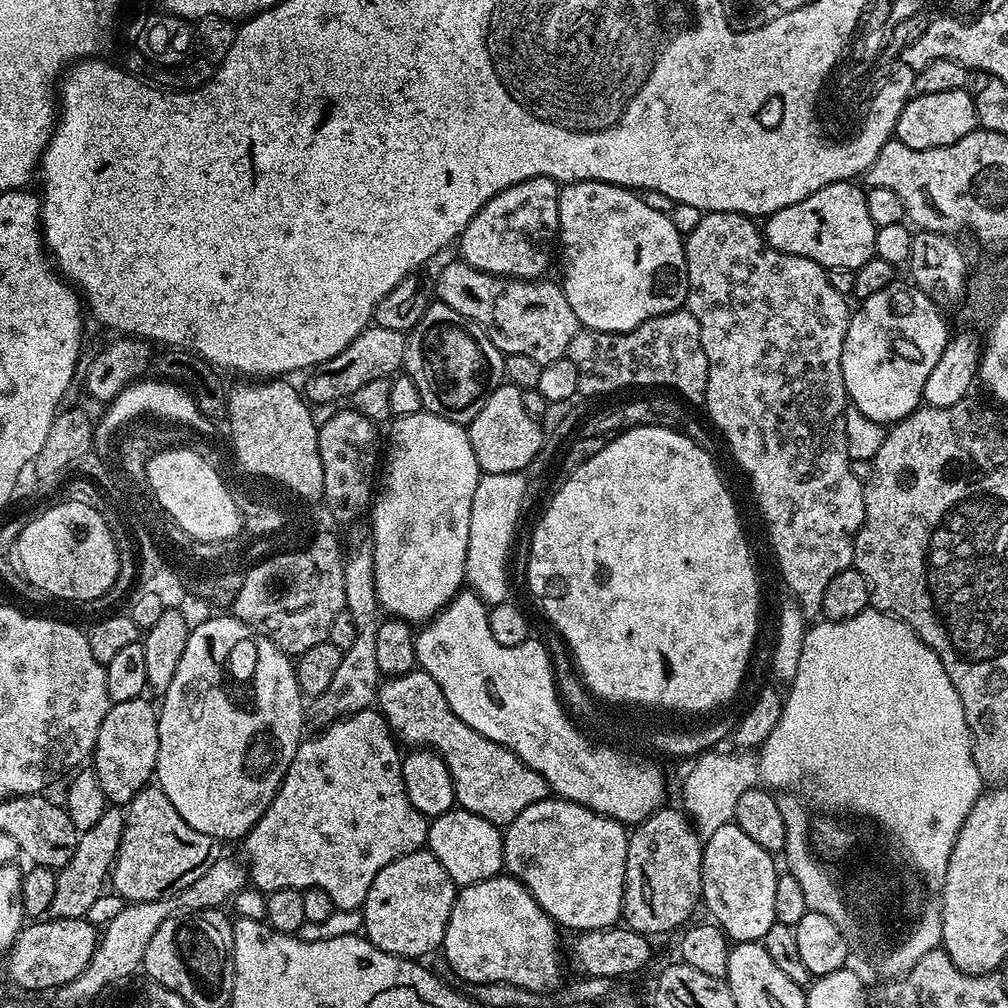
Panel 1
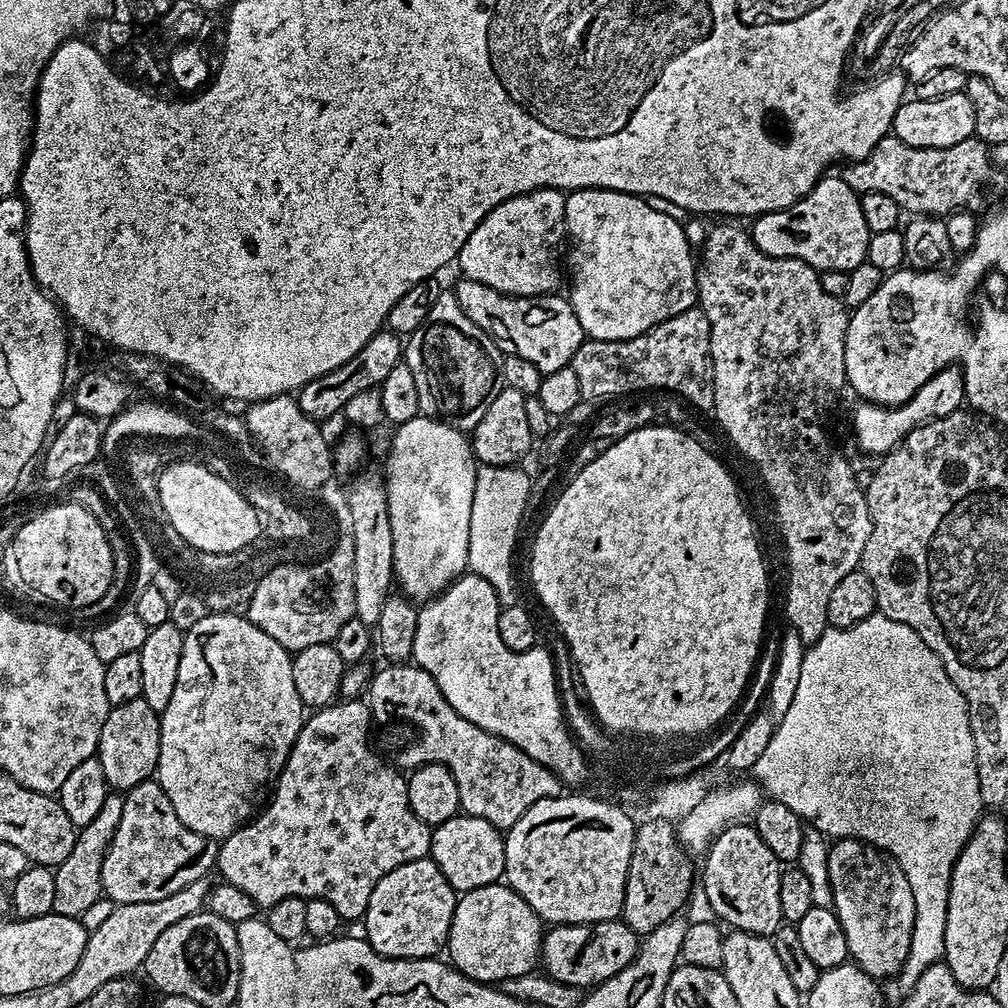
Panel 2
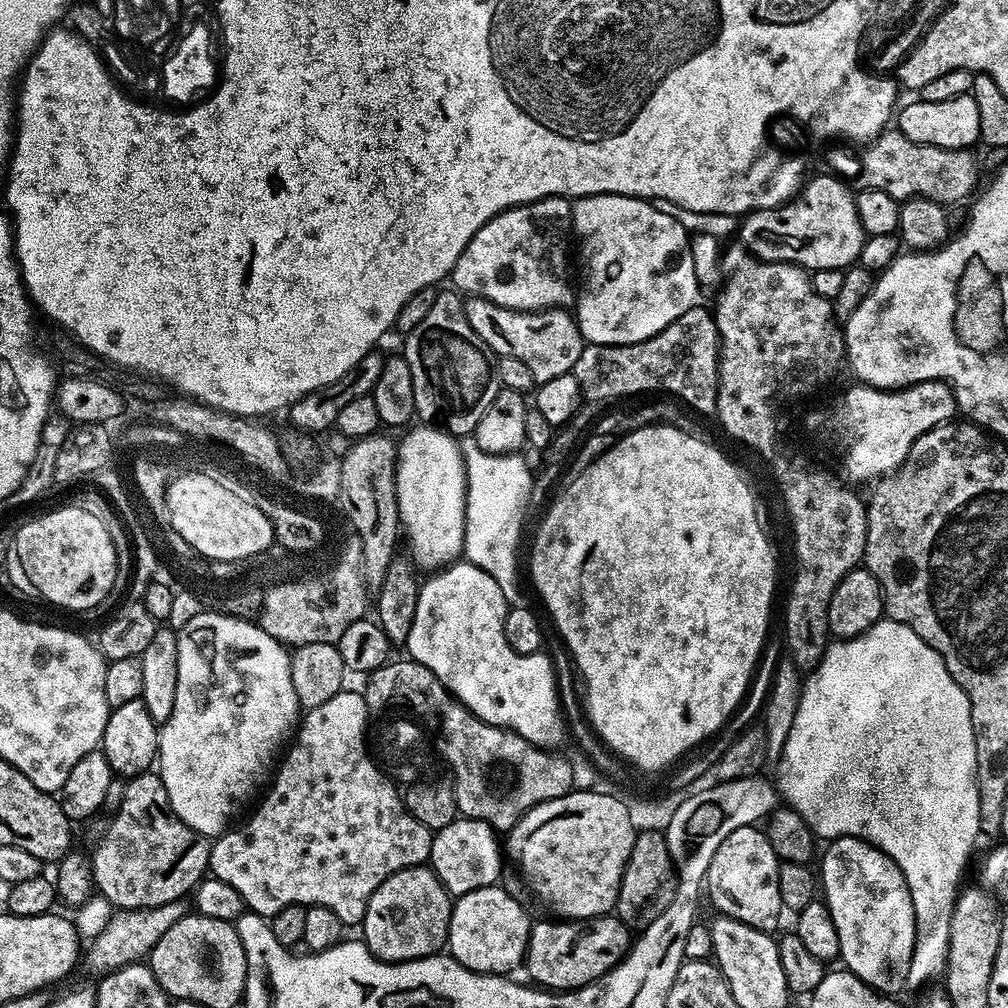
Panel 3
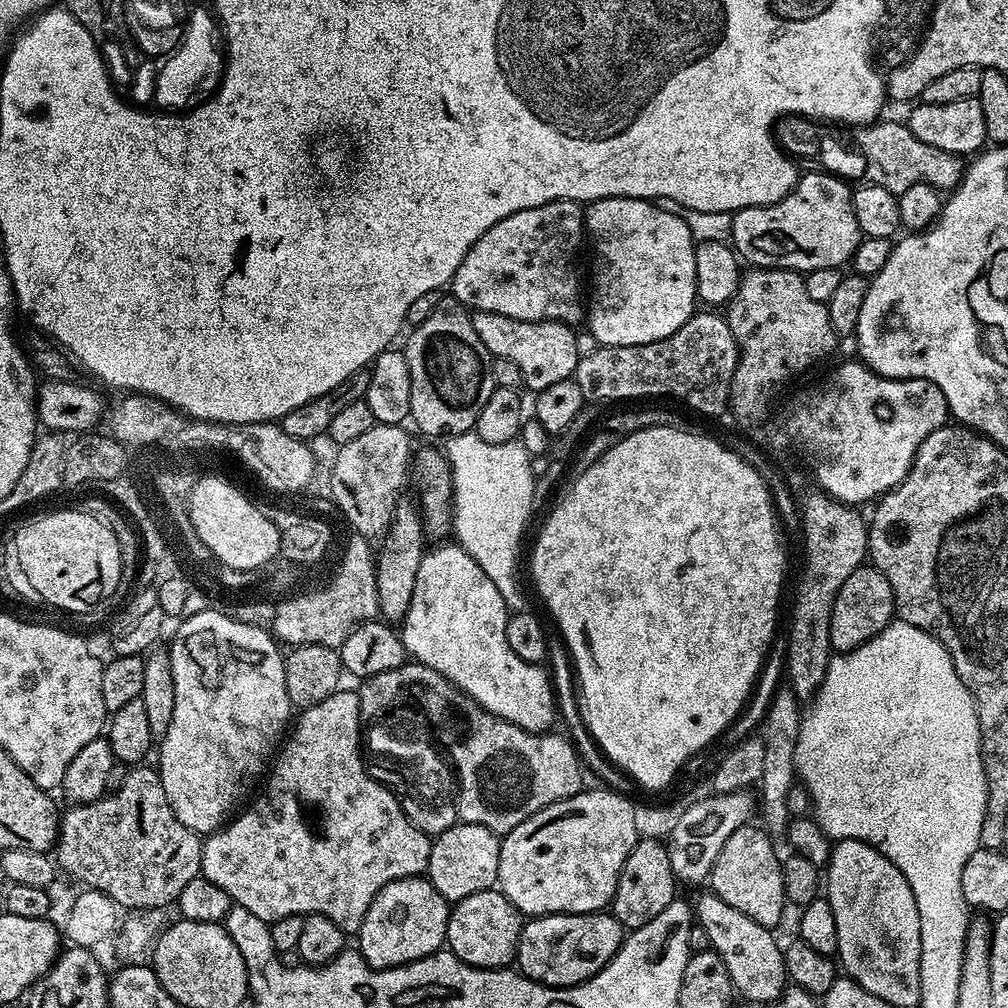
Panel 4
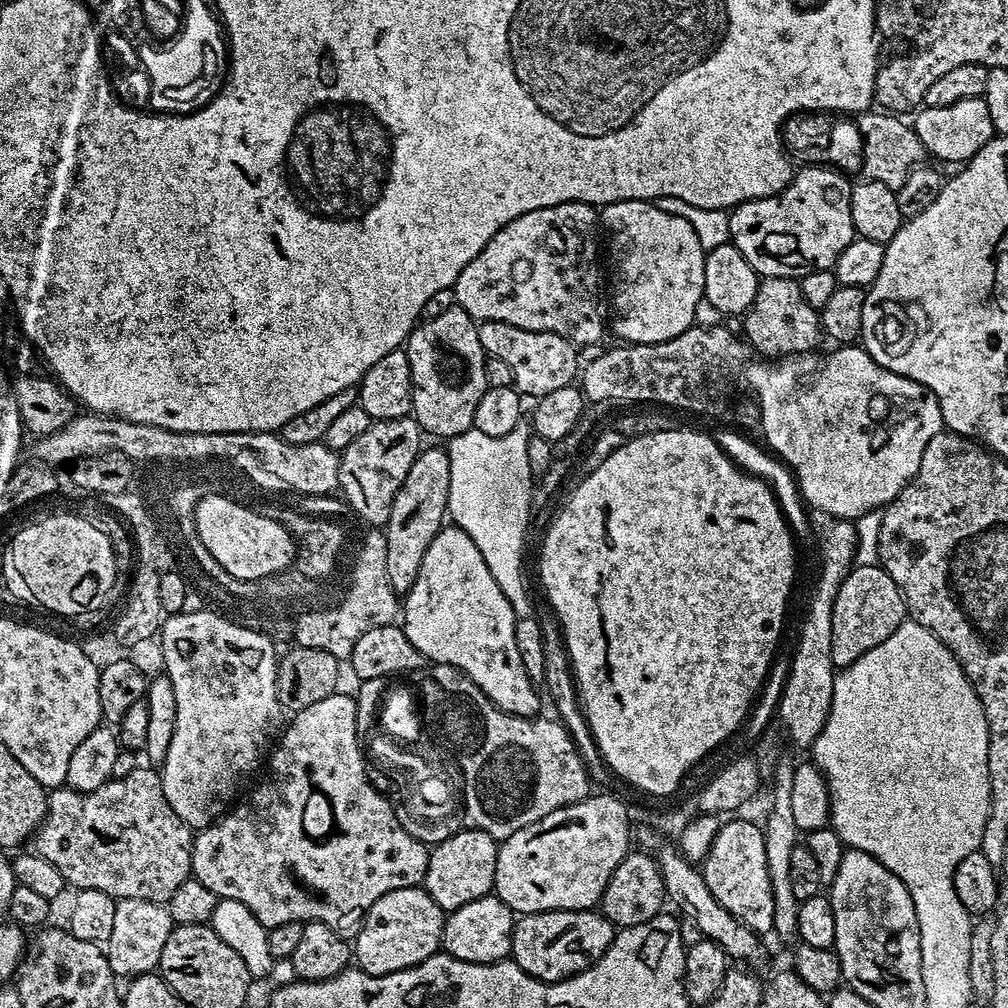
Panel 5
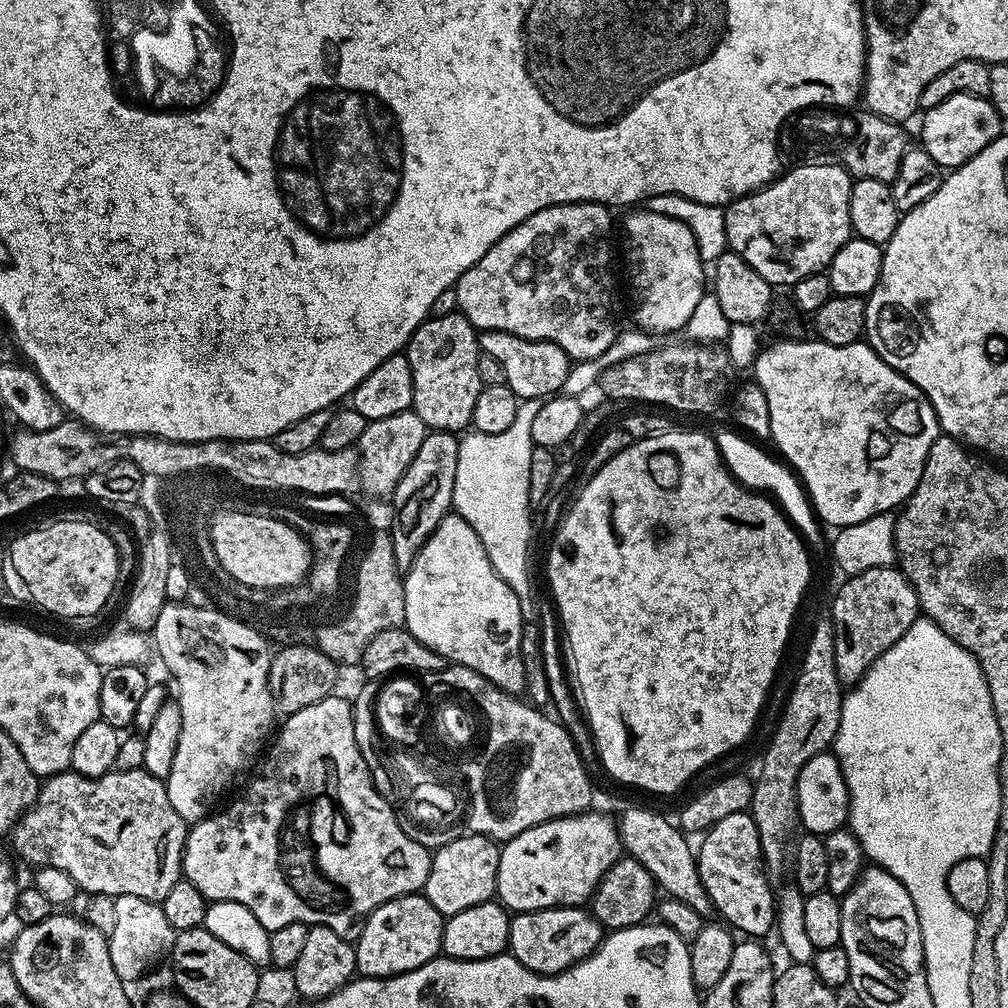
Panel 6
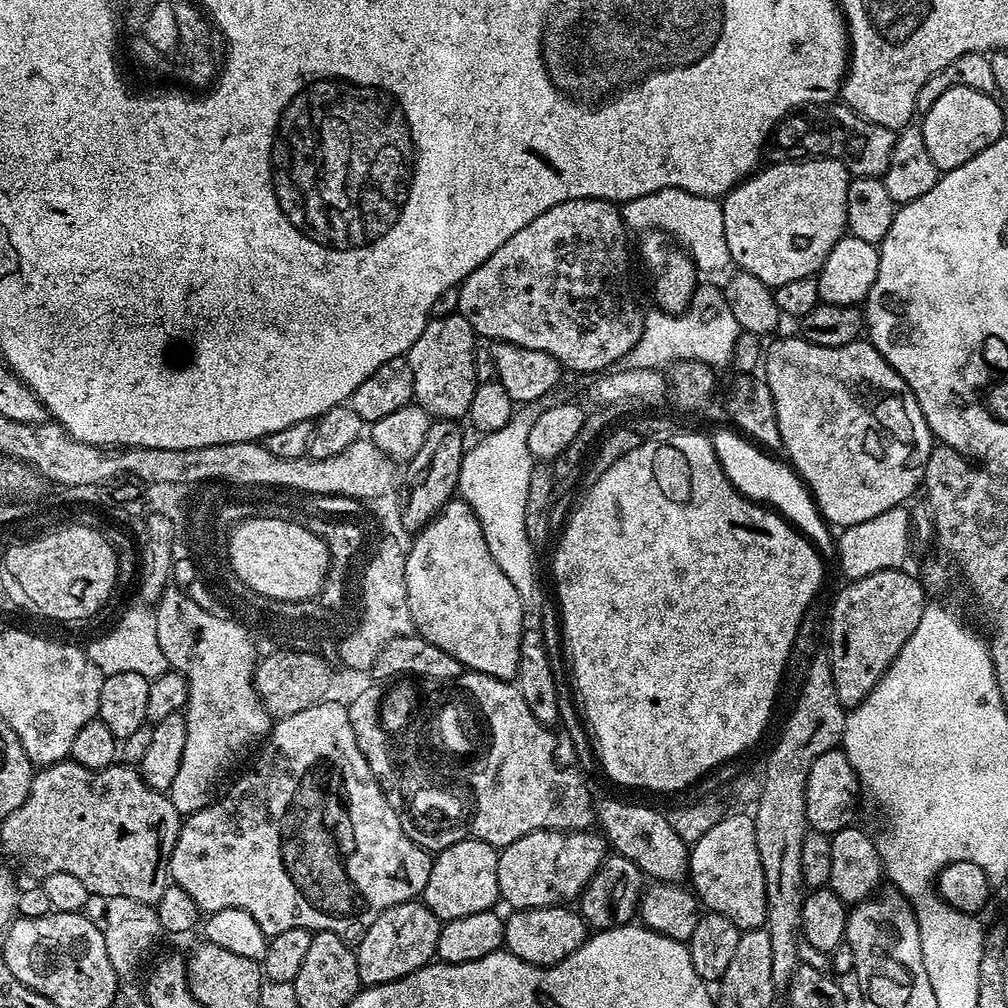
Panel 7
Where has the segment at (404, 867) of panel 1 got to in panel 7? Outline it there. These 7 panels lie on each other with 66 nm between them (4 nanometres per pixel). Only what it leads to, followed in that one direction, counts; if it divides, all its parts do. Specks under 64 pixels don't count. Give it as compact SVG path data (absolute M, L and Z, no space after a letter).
M419 899L382 910L355 945L361 985L385 984L433 963L442 922Z

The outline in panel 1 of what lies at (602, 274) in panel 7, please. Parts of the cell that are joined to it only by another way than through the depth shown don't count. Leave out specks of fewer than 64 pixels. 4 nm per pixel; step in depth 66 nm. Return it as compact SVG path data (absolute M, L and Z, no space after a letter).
M539 176L518 182L490 198L466 226L458 241L459 255L465 264L491 276L506 276L513 280L534 280L545 275L552 260L552 244L557 243L558 198L561 185Z

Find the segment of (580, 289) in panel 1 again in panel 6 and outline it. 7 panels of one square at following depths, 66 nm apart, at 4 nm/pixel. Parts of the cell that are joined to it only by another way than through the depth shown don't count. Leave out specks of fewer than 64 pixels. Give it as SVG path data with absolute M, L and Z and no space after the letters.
M647 210L629 212L632 213L624 220L624 248L628 251L629 266L636 271L632 276L632 288L640 301L636 304L635 323L649 334L680 332L690 322L699 300L706 295L706 261L700 256L698 242L692 229L678 222L678 218Z

